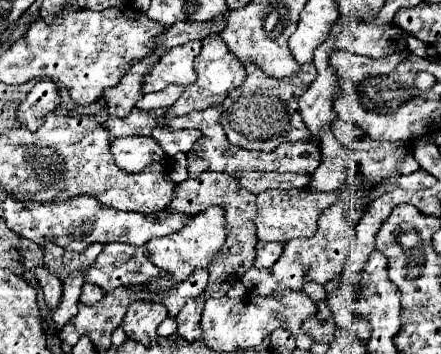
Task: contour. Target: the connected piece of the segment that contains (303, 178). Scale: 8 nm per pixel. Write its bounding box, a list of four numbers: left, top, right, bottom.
[236,171,308,195]

